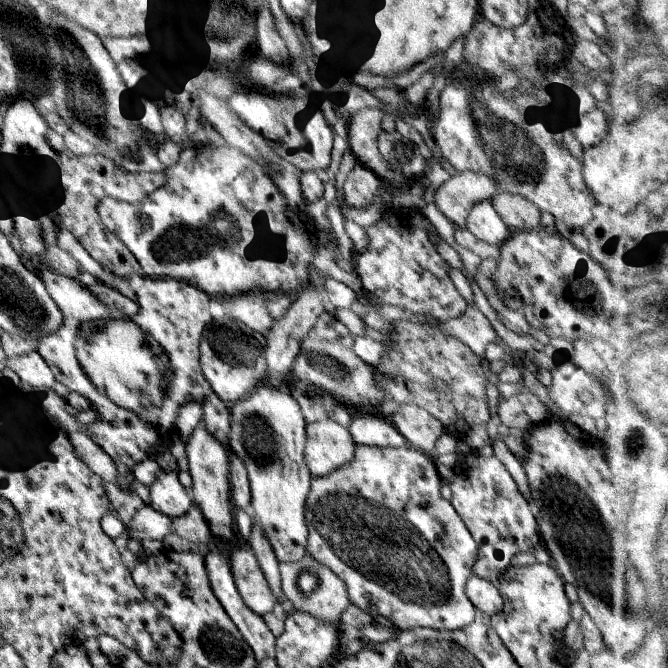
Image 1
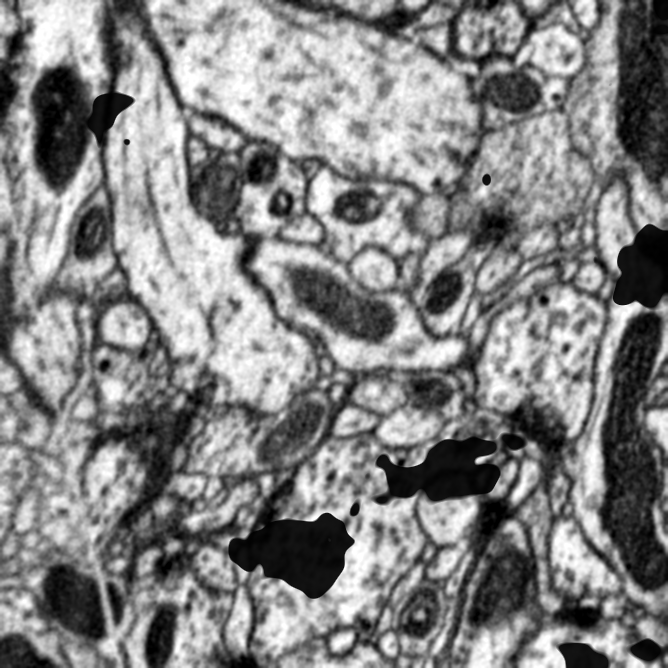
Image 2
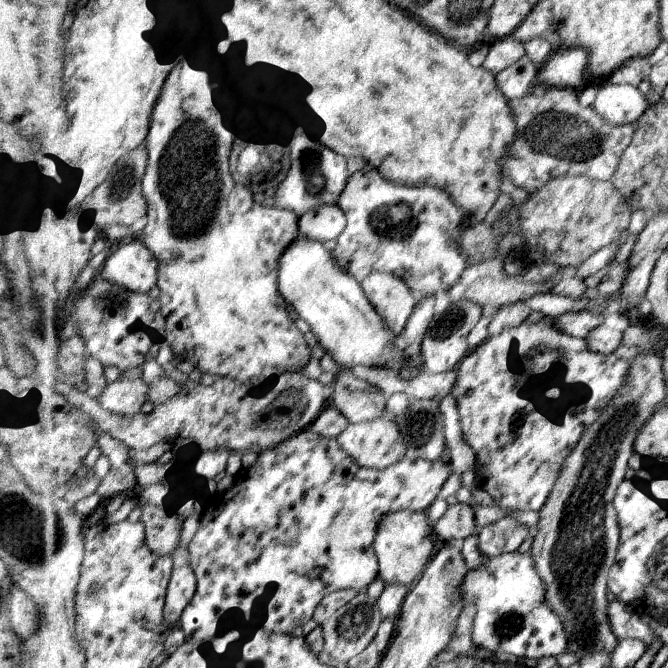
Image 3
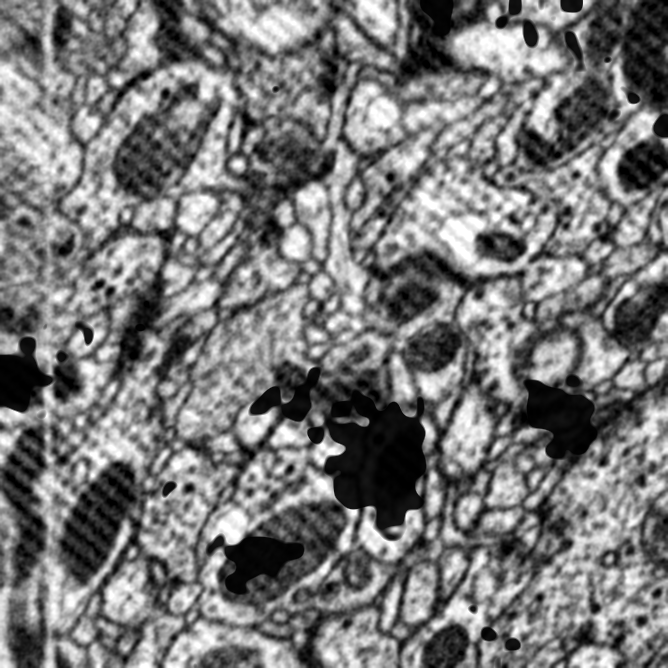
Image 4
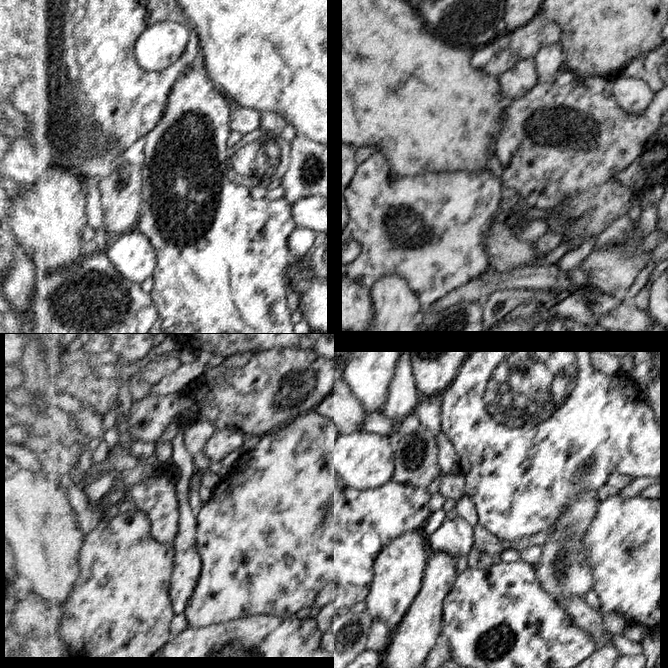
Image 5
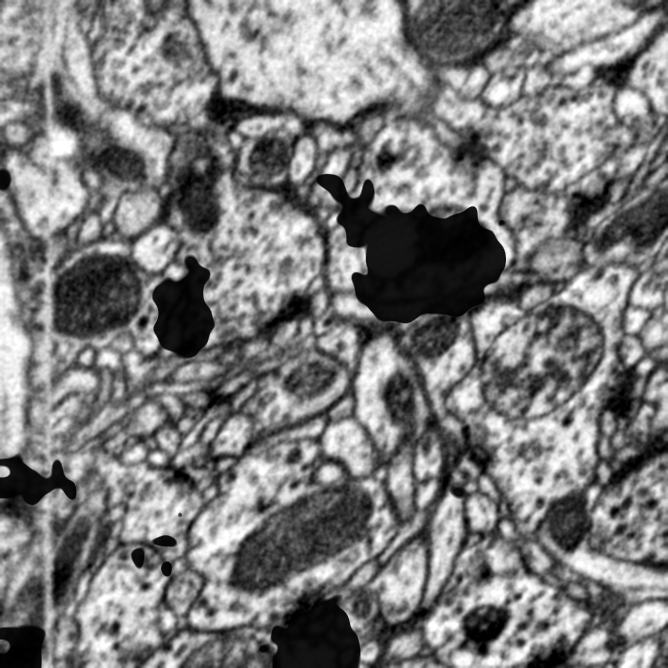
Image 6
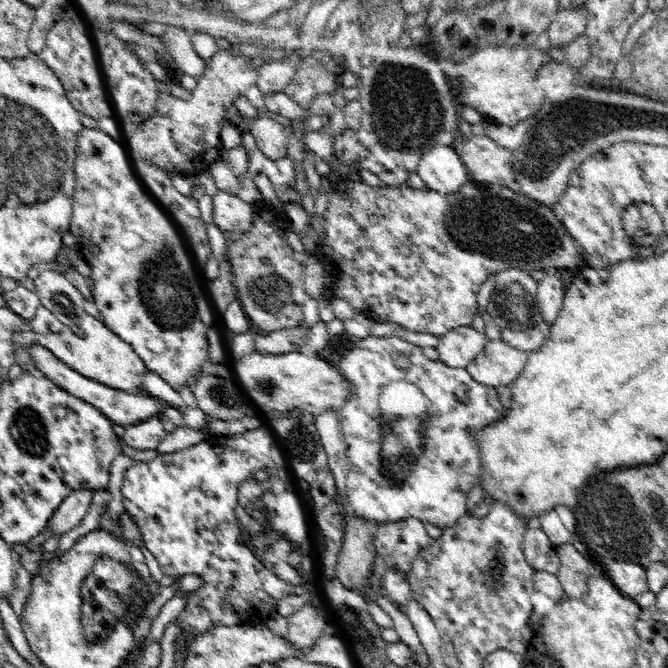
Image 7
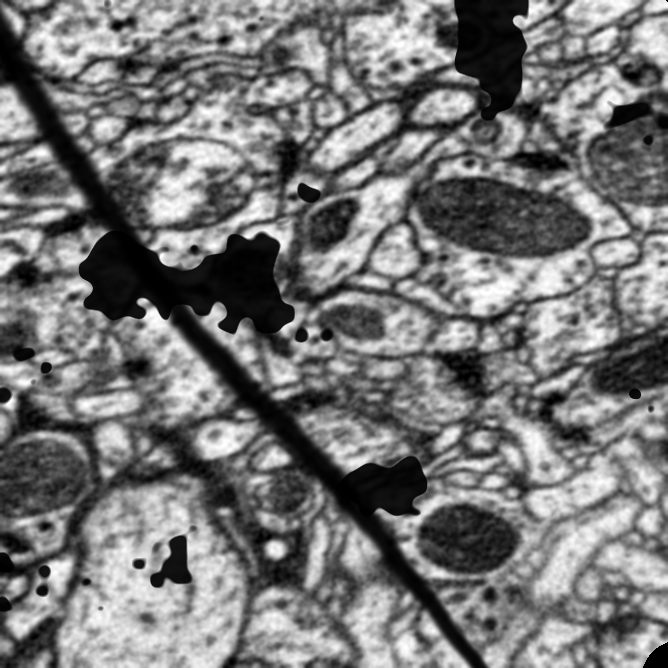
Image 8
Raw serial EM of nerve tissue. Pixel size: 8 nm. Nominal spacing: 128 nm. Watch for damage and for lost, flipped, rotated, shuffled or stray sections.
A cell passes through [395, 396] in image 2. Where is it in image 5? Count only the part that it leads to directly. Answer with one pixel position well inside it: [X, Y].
[339, 408]

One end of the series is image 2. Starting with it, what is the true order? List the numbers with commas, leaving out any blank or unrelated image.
2, 3, 5, 7, 6, 8, 1, 4

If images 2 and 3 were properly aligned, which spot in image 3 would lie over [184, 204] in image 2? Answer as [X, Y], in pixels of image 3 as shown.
[219, 173]

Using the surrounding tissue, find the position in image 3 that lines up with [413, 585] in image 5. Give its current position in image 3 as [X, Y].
[422, 567]

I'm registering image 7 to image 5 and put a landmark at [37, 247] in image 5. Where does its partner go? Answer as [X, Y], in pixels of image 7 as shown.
[464, 67]

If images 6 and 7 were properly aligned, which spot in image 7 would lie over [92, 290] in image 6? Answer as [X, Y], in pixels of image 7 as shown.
[415, 106]

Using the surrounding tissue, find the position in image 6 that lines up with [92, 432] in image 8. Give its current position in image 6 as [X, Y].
[446, 78]

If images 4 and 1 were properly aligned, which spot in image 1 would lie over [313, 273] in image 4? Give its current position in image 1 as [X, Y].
[354, 273]

